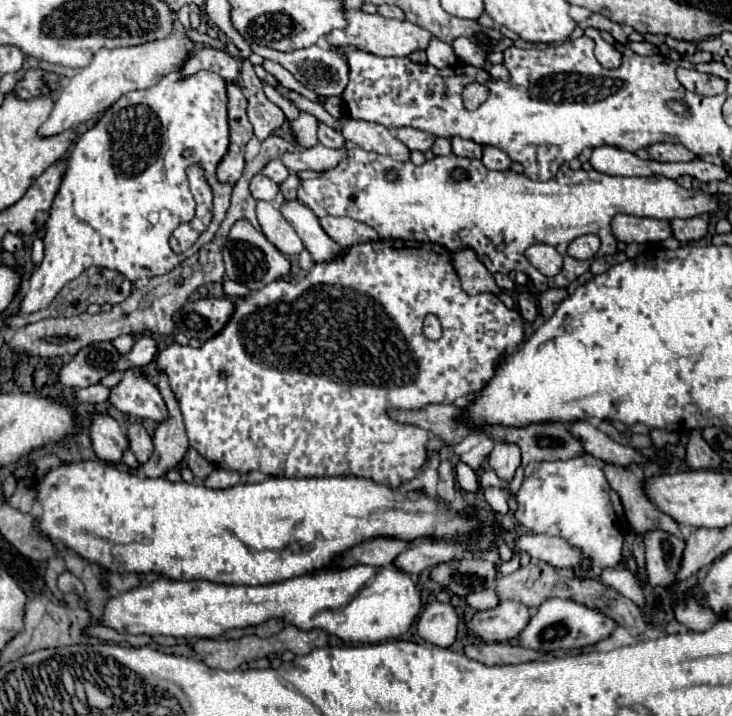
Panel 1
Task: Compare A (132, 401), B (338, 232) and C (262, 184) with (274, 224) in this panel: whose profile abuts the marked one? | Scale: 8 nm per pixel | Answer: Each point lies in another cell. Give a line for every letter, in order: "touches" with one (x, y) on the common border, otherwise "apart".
A: apart
B: apart
C: touches (266, 200)

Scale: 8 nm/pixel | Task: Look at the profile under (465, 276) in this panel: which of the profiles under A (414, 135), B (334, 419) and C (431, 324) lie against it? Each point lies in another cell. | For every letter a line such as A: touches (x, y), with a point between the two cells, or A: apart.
A: apart
B: touches (462, 286)
C: apart

